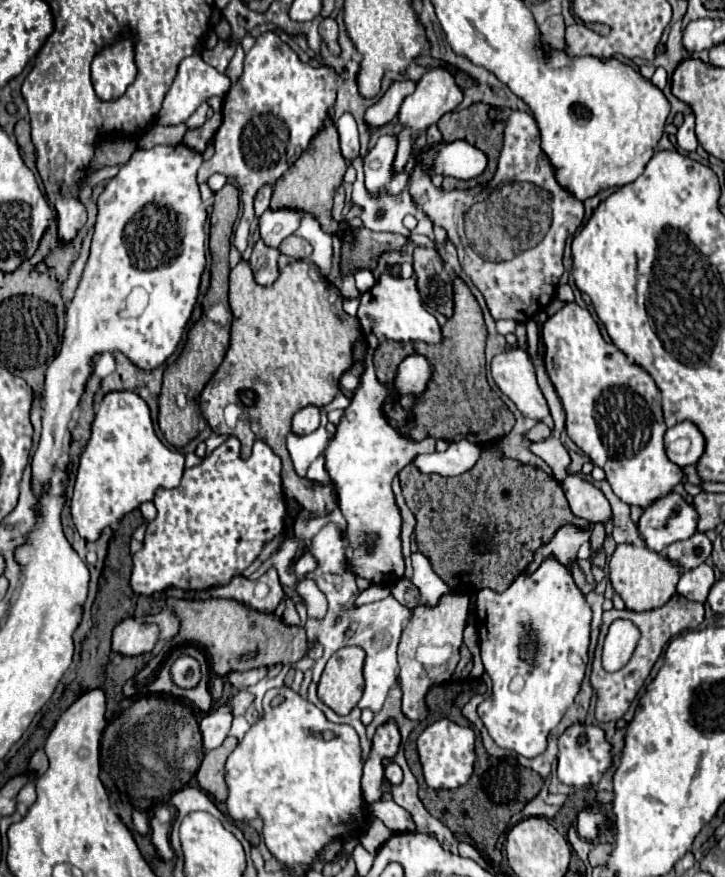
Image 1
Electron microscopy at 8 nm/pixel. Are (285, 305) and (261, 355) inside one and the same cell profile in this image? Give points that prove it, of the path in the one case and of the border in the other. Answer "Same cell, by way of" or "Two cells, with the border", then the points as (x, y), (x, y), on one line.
Same cell, by way of (264, 325)

